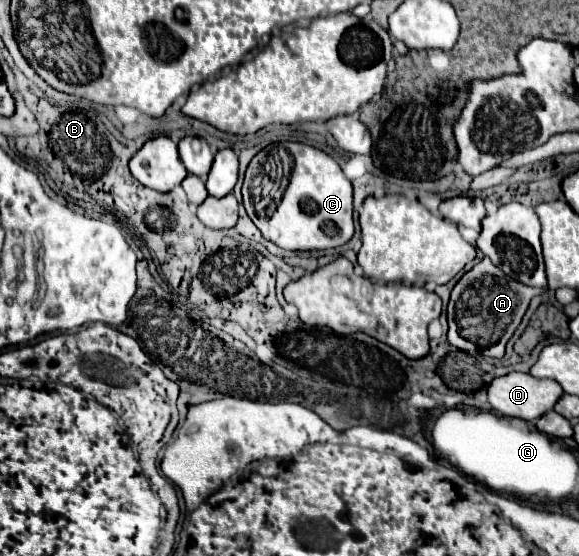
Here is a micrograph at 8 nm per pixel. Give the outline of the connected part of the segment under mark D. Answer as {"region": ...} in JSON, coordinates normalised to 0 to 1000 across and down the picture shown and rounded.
{"region":[[[876,671],[869,678],[851,682],[841,707],[845,707],[848,732],[862,746],[893,750],[893,754],[907,754],[907,757],[924,757],[924,754],[931,754],[934,746],[941,746],[945,739],[955,736],[962,718],[972,710],[972,700],[959,685],[948,685],[948,682],[934,685],[934,682],[917,678],[914,671]]]}

